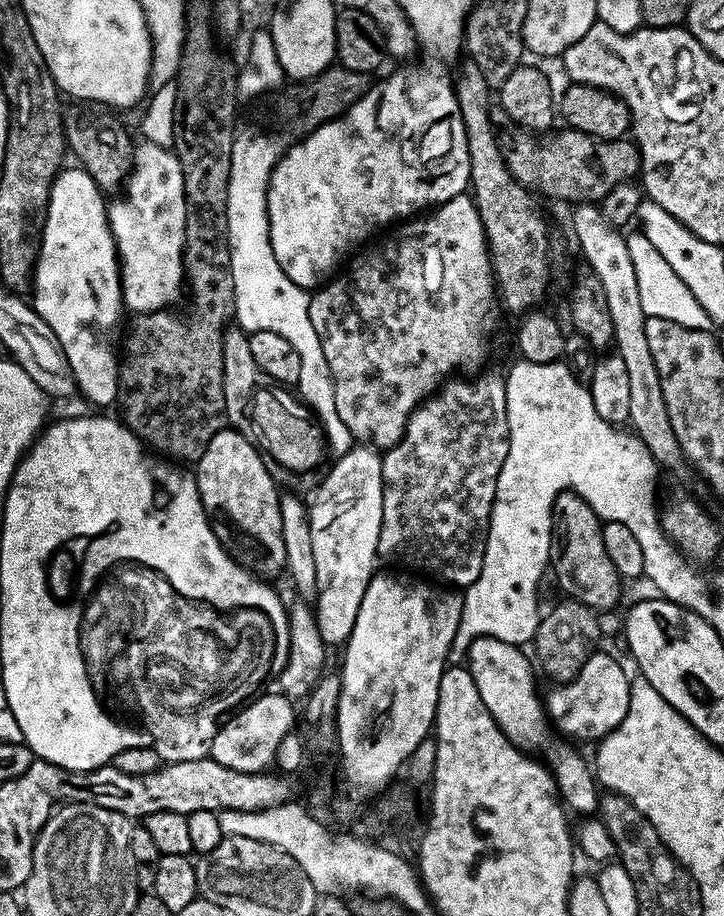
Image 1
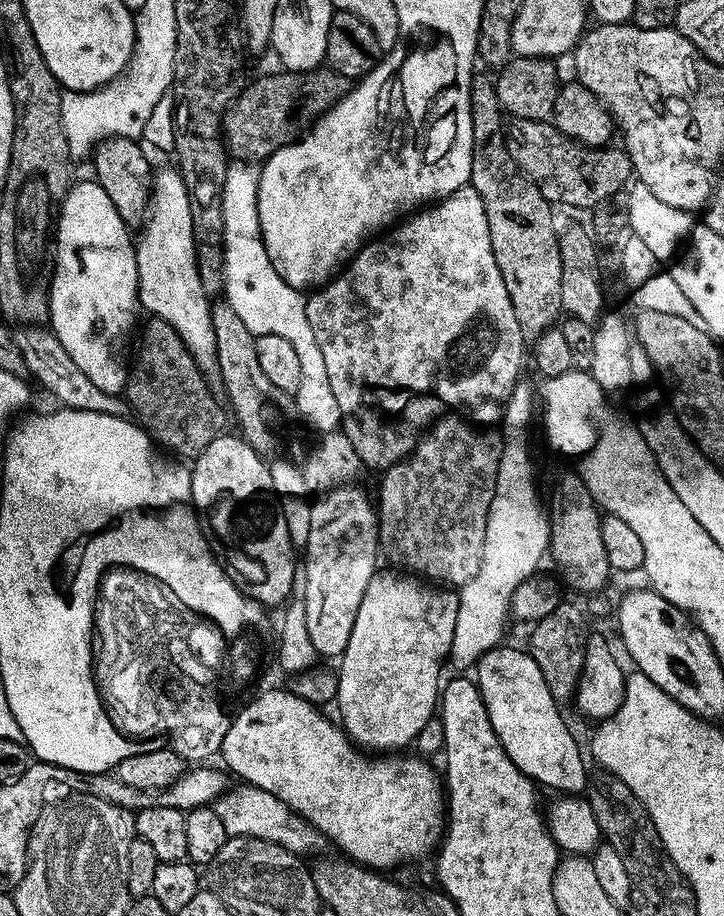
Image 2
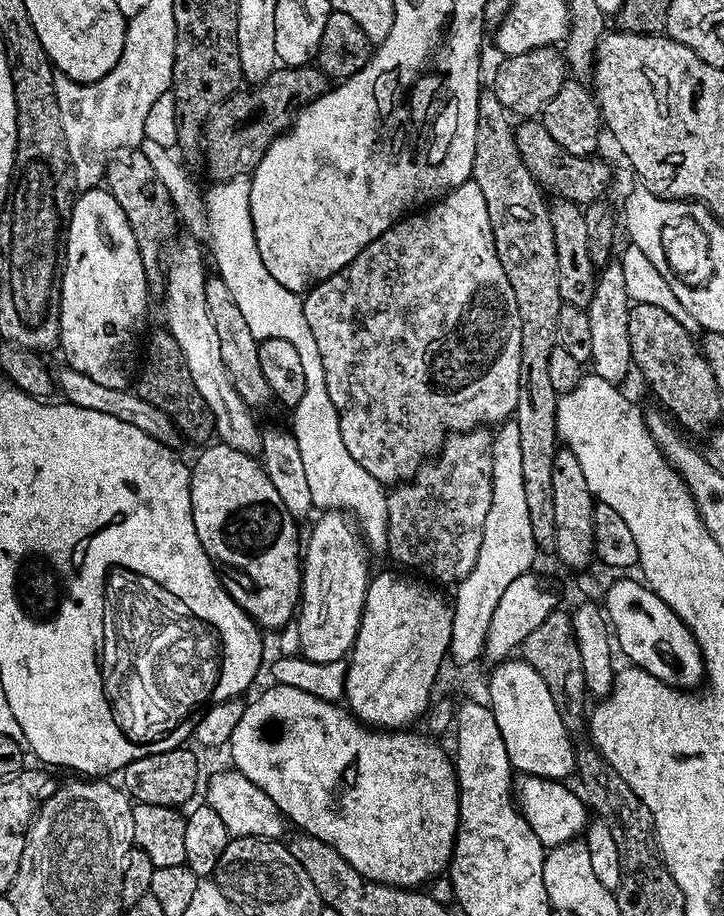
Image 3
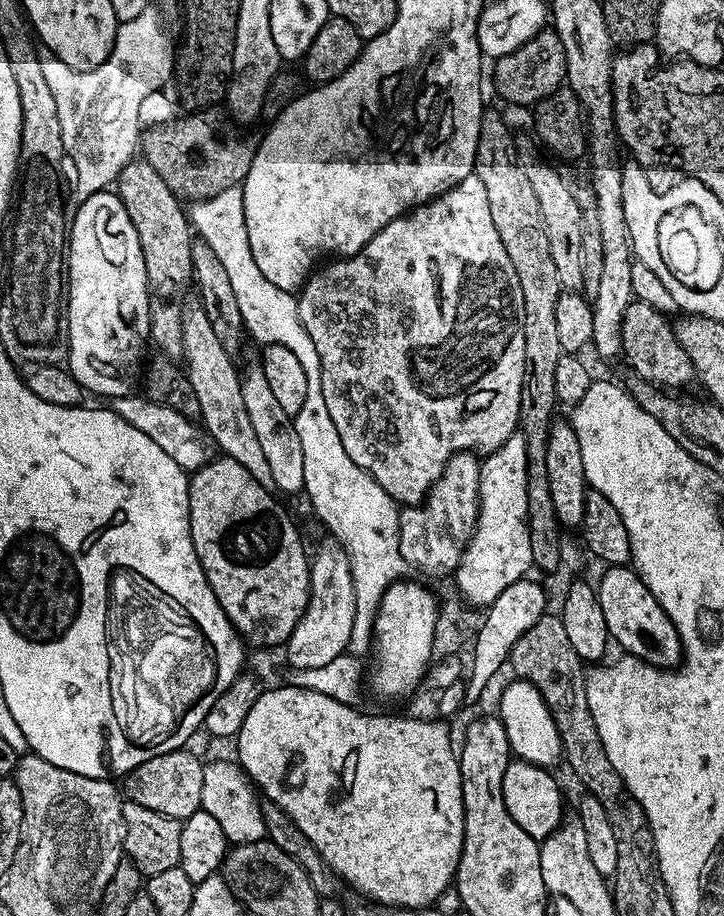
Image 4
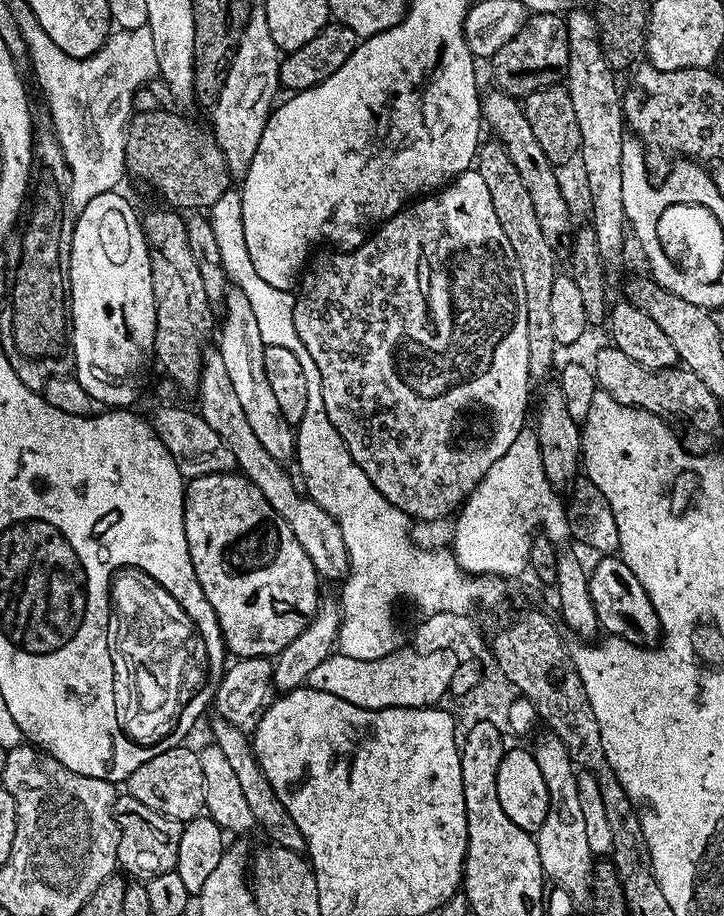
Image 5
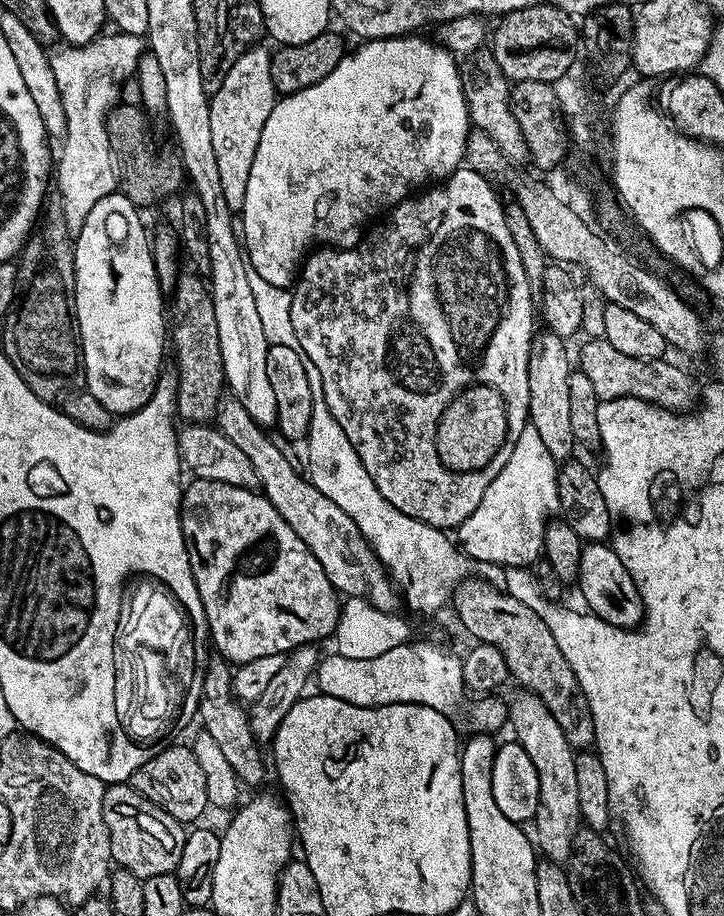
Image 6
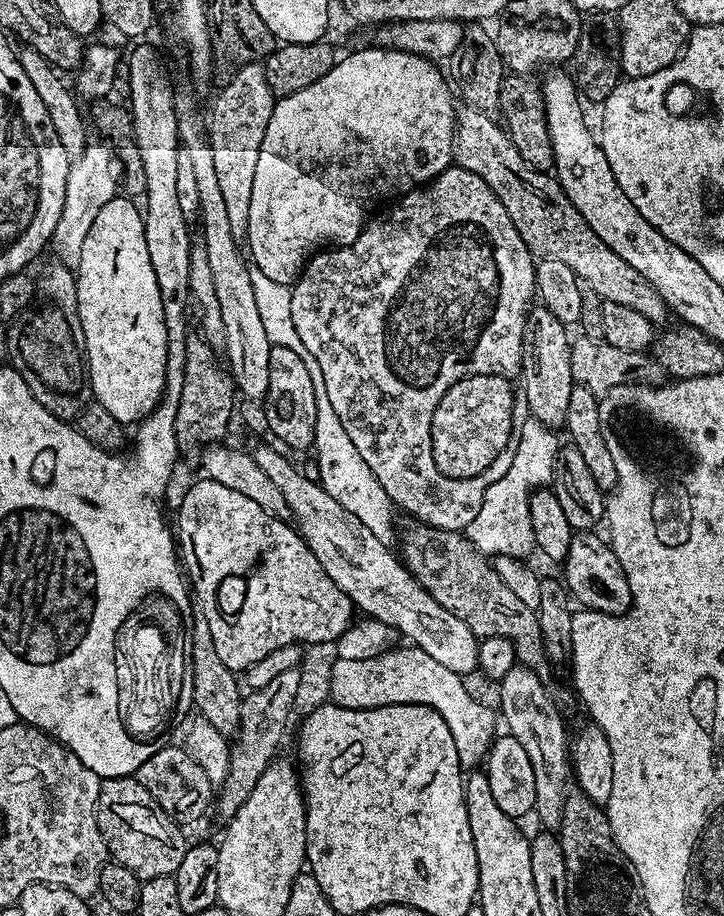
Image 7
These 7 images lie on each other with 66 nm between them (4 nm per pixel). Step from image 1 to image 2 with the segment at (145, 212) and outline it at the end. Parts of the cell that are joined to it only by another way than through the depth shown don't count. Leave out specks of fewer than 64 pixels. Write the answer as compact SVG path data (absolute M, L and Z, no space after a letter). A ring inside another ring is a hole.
M169 166L155 173L152 178L152 195L148 198L148 211L143 221L140 236L135 241L136 265L138 266L137 287L139 288L138 304L149 313L149 317L165 320L182 338L182 342L196 359L201 372L212 374L217 371L216 343L214 342L214 326L212 325L212 304L209 293L205 292L196 265L196 239L194 238L194 222L190 214L192 199L188 197L186 186L182 182L179 171Z

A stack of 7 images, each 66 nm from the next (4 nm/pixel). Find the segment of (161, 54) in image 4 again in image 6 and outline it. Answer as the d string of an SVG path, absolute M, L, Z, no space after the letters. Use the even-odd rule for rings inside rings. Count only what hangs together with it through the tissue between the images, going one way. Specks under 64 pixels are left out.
M119 30L113 31L113 36L101 34L96 37L90 44L81 44L79 46L63 46L55 53L54 51L49 55L48 61L54 70L54 78L58 82L58 90L62 94L62 106L66 110L66 126L68 127L68 135L62 141L64 153L58 156L54 164L54 184L60 187L60 196L64 199L64 208L62 207L62 215L64 222L68 227L69 233L75 234L82 230L82 224L86 222L86 214L90 214L90 210L96 203L102 202L102 198L106 198L111 192L117 191L118 188L118 161L110 146L110 138L108 137L108 114L116 107L120 101L120 88L123 86L125 80L128 80L136 75L136 67L138 66L139 58L146 51L146 44L143 39L134 34L124 33Z

